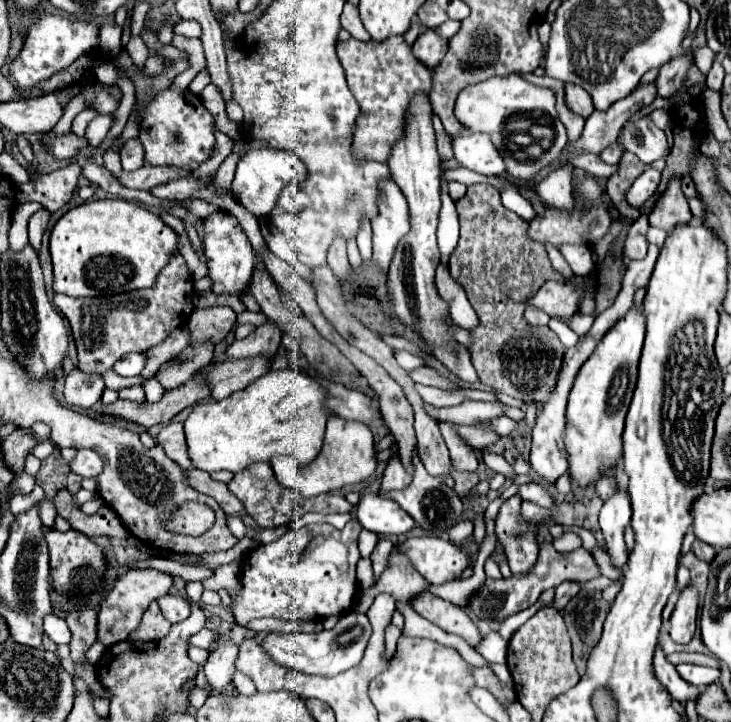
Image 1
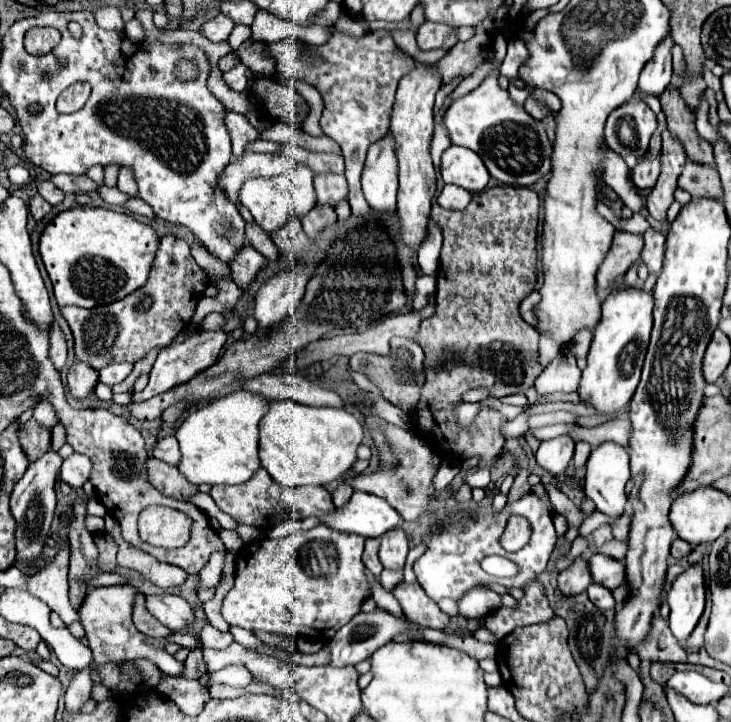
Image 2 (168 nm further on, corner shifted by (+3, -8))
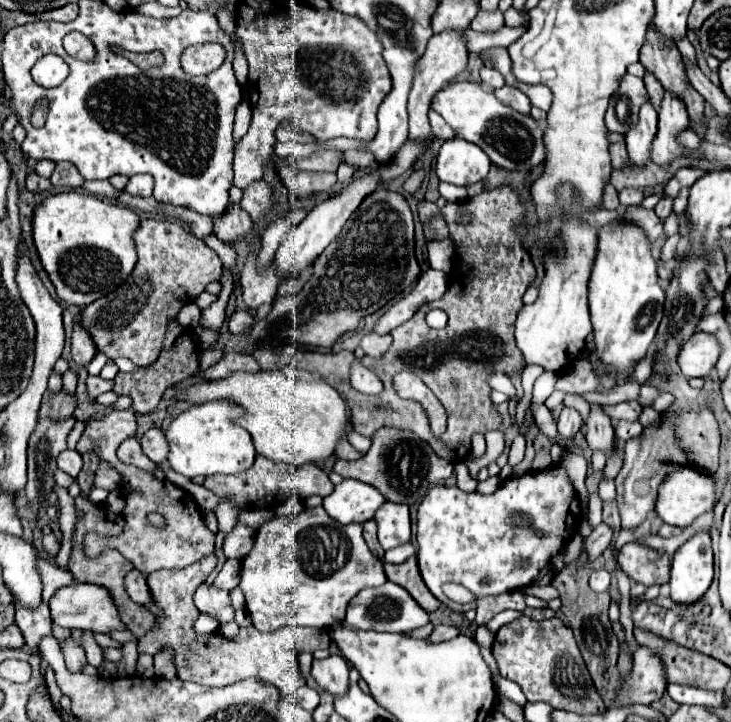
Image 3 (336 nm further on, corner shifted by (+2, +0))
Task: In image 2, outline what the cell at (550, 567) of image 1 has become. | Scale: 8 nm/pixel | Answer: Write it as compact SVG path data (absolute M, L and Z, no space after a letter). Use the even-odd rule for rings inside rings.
M591 550L585 552L589 556L589 570L593 576L593 582L607 586L609 590L625 584L625 564L609 558L605 554L595 554Z

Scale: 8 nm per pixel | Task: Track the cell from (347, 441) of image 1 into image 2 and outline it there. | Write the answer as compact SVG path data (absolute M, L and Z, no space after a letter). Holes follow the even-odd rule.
M271 400L269 412L259 422L259 460L271 478L283 486L325 486L349 474L361 440L363 426L347 410Z

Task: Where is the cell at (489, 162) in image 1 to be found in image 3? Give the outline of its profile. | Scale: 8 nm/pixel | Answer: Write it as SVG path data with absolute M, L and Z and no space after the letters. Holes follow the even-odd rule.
M462 138L446 140L436 156L436 174L442 182L470 186L488 176L490 158L482 148Z

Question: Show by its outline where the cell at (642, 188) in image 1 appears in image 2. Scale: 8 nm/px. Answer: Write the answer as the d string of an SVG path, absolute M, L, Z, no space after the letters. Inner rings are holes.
M647 154L641 156L631 170L631 176L637 188L651 188L659 178L659 158L649 158Z

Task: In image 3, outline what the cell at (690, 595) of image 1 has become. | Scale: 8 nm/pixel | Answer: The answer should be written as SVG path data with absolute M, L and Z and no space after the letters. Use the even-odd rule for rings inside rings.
M700 532L682 544L672 560L670 570L670 598L678 604L698 602L712 584L714 556L710 534Z

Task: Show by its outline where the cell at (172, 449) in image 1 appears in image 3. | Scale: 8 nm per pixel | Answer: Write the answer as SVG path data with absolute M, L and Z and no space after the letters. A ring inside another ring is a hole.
M148 430L148 432L142 436L140 444L142 444L144 454L146 454L152 462L156 462L156 464L166 462L166 458L168 458L168 440L166 440L166 436L164 436L162 430Z

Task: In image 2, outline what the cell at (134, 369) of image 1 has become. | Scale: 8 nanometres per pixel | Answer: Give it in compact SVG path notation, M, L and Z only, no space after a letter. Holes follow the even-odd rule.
M127 362L109 364L103 370L99 370L99 380L107 386L113 386L113 384L123 382L129 376L129 372L131 372L131 364L127 364Z

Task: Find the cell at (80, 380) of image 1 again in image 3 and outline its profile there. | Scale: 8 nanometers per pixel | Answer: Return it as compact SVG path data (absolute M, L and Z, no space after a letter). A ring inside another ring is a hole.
M74 324L74 332L72 332L72 360L74 360L76 368L86 368L94 356L96 356L96 348L94 348L92 338L86 334L86 330L82 326Z

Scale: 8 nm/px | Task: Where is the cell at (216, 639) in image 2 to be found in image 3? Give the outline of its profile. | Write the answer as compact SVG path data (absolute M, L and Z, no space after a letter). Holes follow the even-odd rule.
M204 582L194 594L194 604L202 614L208 614L210 618L218 620L220 626L234 620L234 608L226 590L218 590Z

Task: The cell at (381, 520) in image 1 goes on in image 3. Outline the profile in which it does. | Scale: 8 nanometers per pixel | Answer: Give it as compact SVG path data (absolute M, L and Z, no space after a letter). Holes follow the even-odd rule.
M342 480L334 492L324 498L322 506L328 516L340 524L364 524L374 518L382 502L386 502L386 498L374 490L374 486L358 480Z

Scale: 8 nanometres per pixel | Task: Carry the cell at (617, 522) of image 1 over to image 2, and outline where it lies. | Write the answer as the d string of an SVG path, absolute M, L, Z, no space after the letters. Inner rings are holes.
M603 442L591 450L587 460L587 478L585 478L585 494L597 504L597 510L609 516L621 516L627 506L625 484L629 480L629 452L617 442Z

